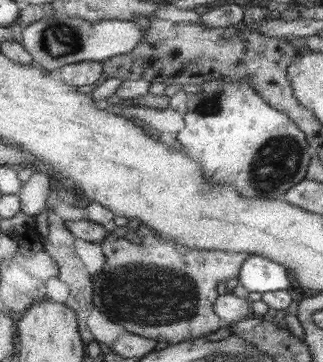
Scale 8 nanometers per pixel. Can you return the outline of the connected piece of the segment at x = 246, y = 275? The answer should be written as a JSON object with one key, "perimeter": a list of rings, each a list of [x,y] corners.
{"perimeter":[[[259,255],[248,256],[241,263],[237,280],[250,293],[286,290],[291,285],[287,271],[280,264]]]}

